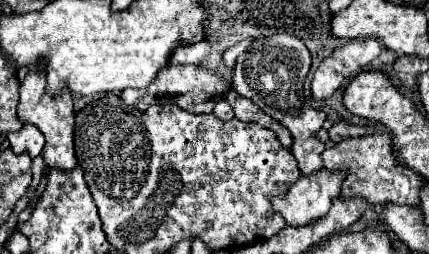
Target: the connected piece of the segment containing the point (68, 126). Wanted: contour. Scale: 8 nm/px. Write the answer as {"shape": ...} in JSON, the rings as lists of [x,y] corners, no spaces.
{"shape":[[[44,61],[38,65],[36,71],[28,71],[22,87],[20,87],[20,103],[18,103],[18,117],[24,123],[36,125],[42,135],[46,137],[44,145],[44,161],[48,167],[54,169],[72,169],[76,167],[74,157],[74,107],[72,107],[72,95],[68,89],[60,91],[58,95],[50,95],[44,91],[46,87],[46,65]]]}

